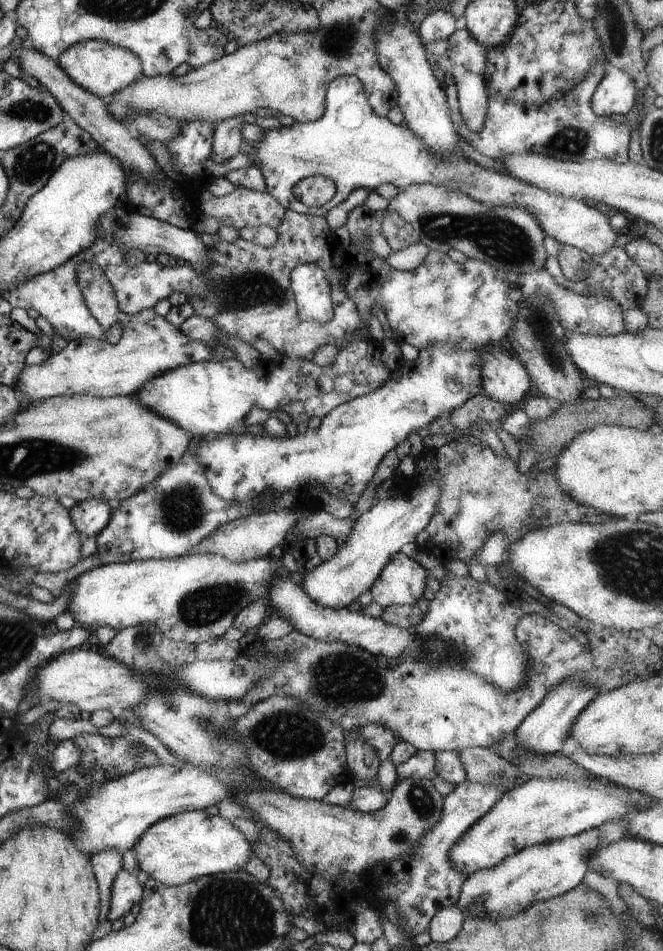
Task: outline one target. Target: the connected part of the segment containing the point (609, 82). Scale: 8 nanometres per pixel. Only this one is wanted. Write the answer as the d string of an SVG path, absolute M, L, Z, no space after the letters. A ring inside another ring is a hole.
M610 66L591 96L591 107L599 117L624 114L635 105L637 88L628 72Z

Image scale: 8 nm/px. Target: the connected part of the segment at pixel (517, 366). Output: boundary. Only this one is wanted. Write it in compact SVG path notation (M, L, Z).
M492 345L489 351L481 354L481 363L483 394L496 402L501 402L509 409L513 404L526 398L526 394L530 392L533 384L525 366L519 361L516 354L509 353L506 349L497 349Z

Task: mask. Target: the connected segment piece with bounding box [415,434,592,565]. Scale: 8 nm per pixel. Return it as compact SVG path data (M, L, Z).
M475 434L470 435L460 435L457 440L452 440L446 445L443 445L439 449L425 449L419 457L415 458L416 466L415 472L416 474L425 475L429 474L432 478L434 478L435 482L439 484L441 493L439 501L436 505L436 510L432 513L432 518L430 522L417 534L415 538L415 543L417 549L423 552L430 552L430 554L436 554L436 556L440 556L442 558L442 563L446 565L447 562L452 560L452 558L460 559L462 562L468 563L469 559L474 560L475 554L483 547L483 544L486 542L486 539L494 532L498 532L498 530L502 530L508 535L509 544L512 544L515 540L522 538L527 532L537 528L544 528L547 526L557 525L560 523L582 523L584 520L580 520L580 518L584 518L584 514L590 514L592 510L590 508L582 508L583 505L576 503L570 496L566 495L562 489L559 488L559 482L557 481L554 468L548 469L546 472L538 475L530 474L530 472L526 474L522 474L519 471L519 466L517 462L513 461L511 458L504 458L502 456L494 455L494 451L490 449L488 445L485 443L481 443L479 439L475 437Z

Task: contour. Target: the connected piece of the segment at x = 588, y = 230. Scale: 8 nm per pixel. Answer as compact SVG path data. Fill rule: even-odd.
M342 75L339 77L336 77L329 85L325 94L325 113L322 117L320 117L318 120L310 121L307 123L299 124L299 123L293 123L290 126L282 125L280 128L274 130L266 129L265 132L262 135L261 141L257 144L255 147L254 145L251 145L250 143L246 144L246 142L243 142L243 146L241 148L242 152L246 151L248 154L251 154L251 156L256 159L256 165L261 170L261 173L263 174L263 177L265 178L265 185L266 185L266 191L268 191L268 194L271 194L278 202L281 202L281 205L285 208L285 210L291 210L296 211L297 213L305 213L306 215L316 215L317 217L325 217L327 212L334 208L334 206L338 206L340 202L344 202L344 200L347 199L347 196L357 188L367 188L370 189L370 192L375 191L378 186L384 183L390 183L396 186L396 188L399 188L400 190L405 189L407 186L410 185L421 185L424 183L428 183L434 186L443 186L444 188L447 188L449 191L456 191L457 193L465 194L466 196L469 196L470 198L473 198L474 200L480 201L481 203L488 203L492 207L520 207L521 209L526 209L530 214L533 214L536 217L536 220L539 222L539 225L542 227L542 230L544 230L545 234L548 236L552 236L552 238L556 238L558 242L561 242L562 245L570 245L576 248L579 248L580 250L583 250L584 252L587 252L590 256L592 255L603 255L607 250L610 250L612 247L614 247L614 242L616 240L616 234L620 233L614 228L610 226L609 223L609 217L610 215L602 214L601 211L598 209L592 208L588 206L584 201L581 201L580 199L575 198L569 198L565 199L562 195L557 195L556 193L549 193L546 191L543 191L542 189L539 189L538 187L535 187L534 185L529 185L528 183L522 182L521 180L518 180L517 178L514 178L512 175L507 175L506 173L496 172L492 169L486 169L480 165L478 165L475 161L472 159L469 159L468 157L463 157L460 153L452 153L451 157L448 155L439 155L438 153L435 153L434 151L431 151L429 149L429 146L420 138L417 136L417 134L412 130L409 129L405 124L395 125L393 124L388 117L380 117L375 112L374 109L370 106L370 103L367 101L367 94L364 90L363 84L360 82L360 79L357 76L354 75ZM315 174L322 174L322 176L326 176L326 178L332 178L332 180L335 181L335 187L336 187L336 193L334 197L322 205L320 208L318 207L308 207L306 205L301 204L300 201L294 197L292 194L292 187L299 181L302 180L306 176L312 176Z

